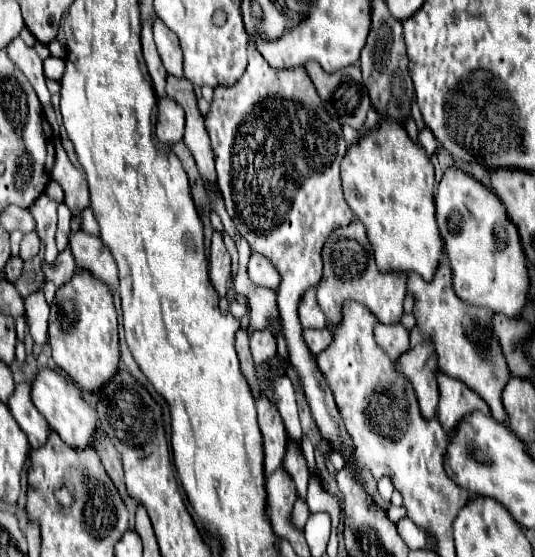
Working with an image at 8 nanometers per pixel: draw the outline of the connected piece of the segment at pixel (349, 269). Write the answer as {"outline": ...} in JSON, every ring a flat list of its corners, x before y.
{"outline":[[355,219,351,225,339,227,329,235,329,239,323,245,323,277,317,285,317,301,331,323,341,323,341,305,347,299,355,299,357,303,369,307,369,311,381,323,399,323,403,317,405,291,405,275,381,273,375,267,373,249,361,221]]}

